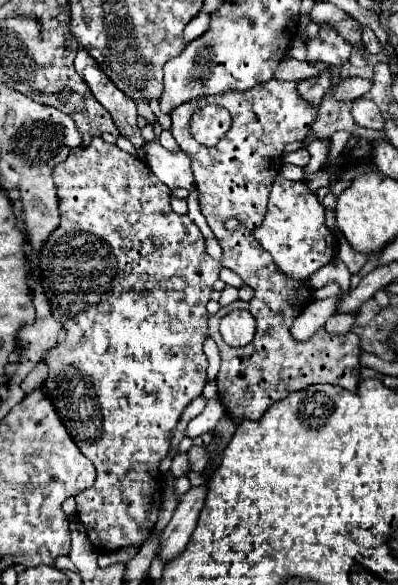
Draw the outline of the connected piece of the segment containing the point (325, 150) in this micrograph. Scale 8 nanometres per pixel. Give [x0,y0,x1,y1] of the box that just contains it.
[304,140,330,174]

